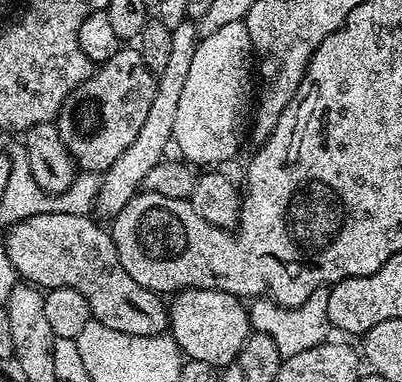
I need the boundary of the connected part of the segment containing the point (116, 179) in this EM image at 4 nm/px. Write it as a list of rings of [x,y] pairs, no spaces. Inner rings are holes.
[[[193,22],[174,23],[172,27],[172,53],[169,60],[164,64],[164,69],[157,72],[156,97],[152,97],[152,106],[148,109],[148,117],[140,133],[136,133],[136,141],[112,161],[107,171],[101,172],[102,184],[100,193],[96,197],[94,206],[99,216],[113,217],[132,201],[132,197],[142,190],[144,176],[152,165],[156,165],[167,154],[166,146],[171,146],[176,125],[176,108],[180,102],[180,93],[184,89],[184,81],[188,77],[188,68],[192,65],[192,53],[196,53],[196,45],[199,41],[197,26]]]

